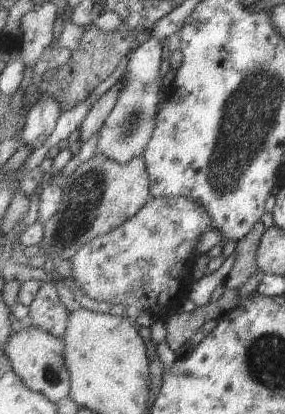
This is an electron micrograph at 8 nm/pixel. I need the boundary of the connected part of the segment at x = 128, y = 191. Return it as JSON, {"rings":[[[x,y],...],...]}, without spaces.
{"rings":[[[95,155],[92,159],[78,166],[72,177],[63,188],[64,199],[59,213],[56,213],[50,221],[43,224],[44,234],[40,244],[40,252],[44,259],[52,259],[55,265],[63,265],[70,262],[72,257],[90,241],[108,235],[110,231],[118,229],[129,219],[135,217],[148,202],[151,201],[150,175],[148,175],[148,164],[143,155],[134,157],[130,163],[118,163],[106,155]]]}

